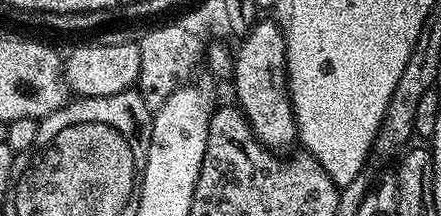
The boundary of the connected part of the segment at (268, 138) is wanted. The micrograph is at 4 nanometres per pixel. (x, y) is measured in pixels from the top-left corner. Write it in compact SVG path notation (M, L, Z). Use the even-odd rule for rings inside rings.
M259 19L255 21L250 32L241 38L242 46L236 49L234 59L234 93L238 96L236 105L242 110L246 117L246 122L250 125L250 130L254 132L260 144L266 146L271 151L283 151L290 144L298 141L298 124L294 118L294 108L290 102L290 88L286 86L286 44L282 28L278 26L277 20Z

